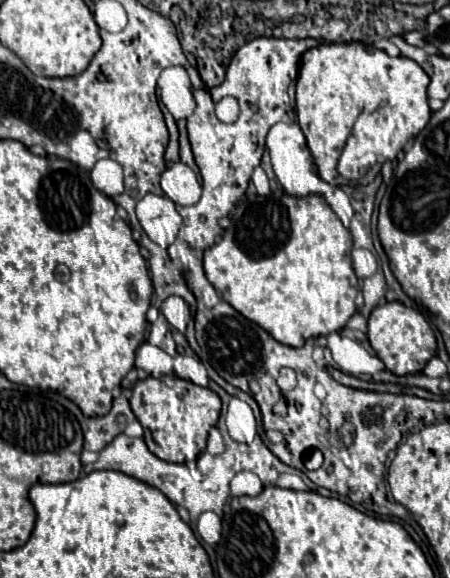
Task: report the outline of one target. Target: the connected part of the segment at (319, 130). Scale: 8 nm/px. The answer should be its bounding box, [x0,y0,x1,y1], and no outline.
[296,42,432,186]

